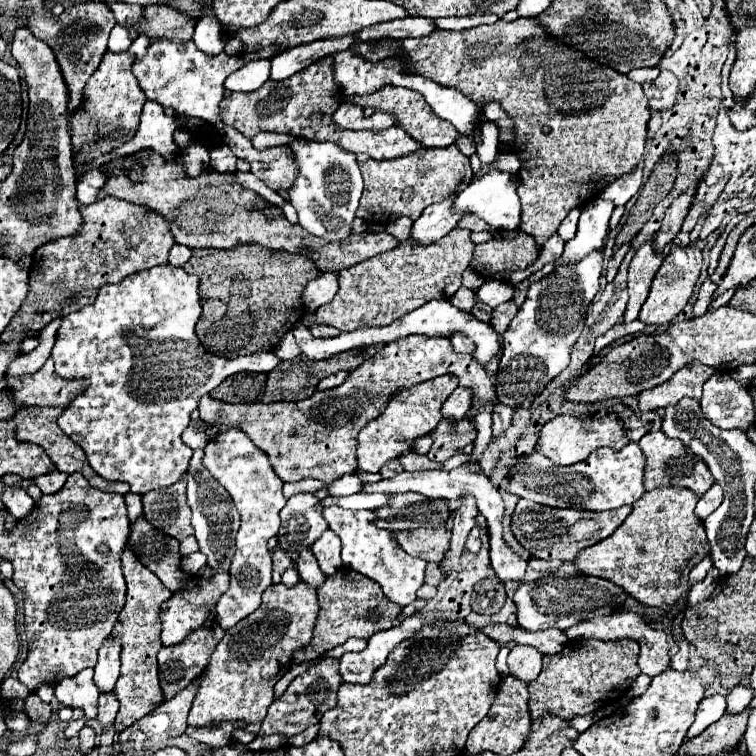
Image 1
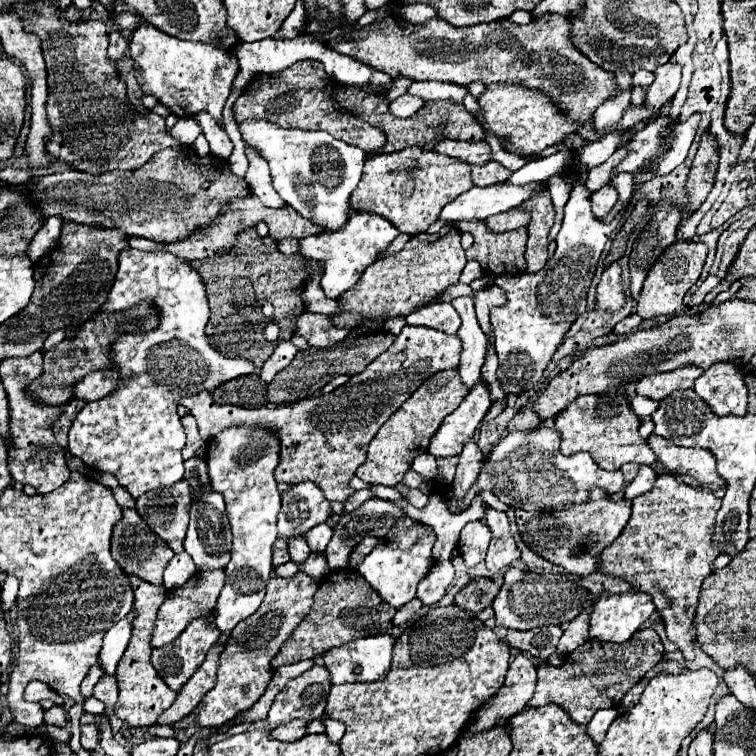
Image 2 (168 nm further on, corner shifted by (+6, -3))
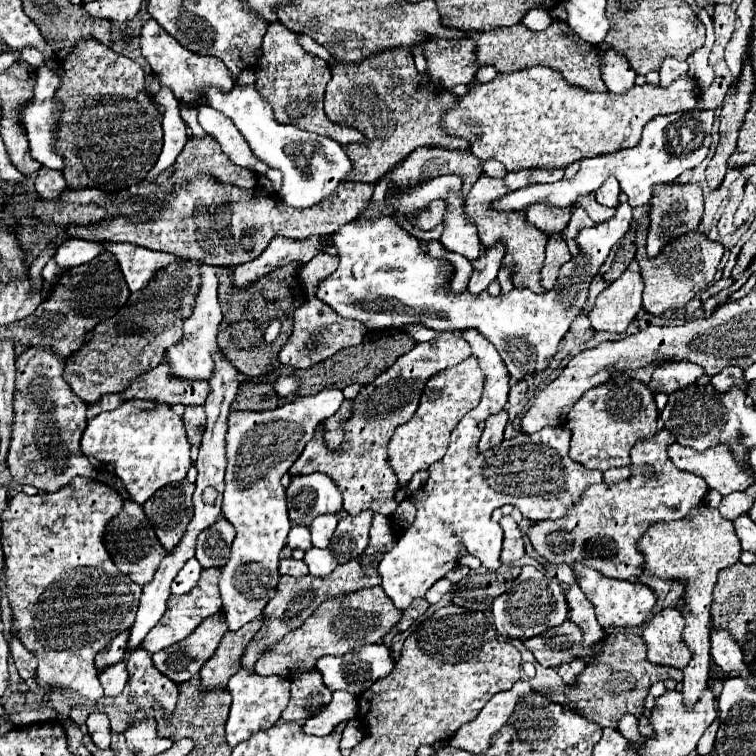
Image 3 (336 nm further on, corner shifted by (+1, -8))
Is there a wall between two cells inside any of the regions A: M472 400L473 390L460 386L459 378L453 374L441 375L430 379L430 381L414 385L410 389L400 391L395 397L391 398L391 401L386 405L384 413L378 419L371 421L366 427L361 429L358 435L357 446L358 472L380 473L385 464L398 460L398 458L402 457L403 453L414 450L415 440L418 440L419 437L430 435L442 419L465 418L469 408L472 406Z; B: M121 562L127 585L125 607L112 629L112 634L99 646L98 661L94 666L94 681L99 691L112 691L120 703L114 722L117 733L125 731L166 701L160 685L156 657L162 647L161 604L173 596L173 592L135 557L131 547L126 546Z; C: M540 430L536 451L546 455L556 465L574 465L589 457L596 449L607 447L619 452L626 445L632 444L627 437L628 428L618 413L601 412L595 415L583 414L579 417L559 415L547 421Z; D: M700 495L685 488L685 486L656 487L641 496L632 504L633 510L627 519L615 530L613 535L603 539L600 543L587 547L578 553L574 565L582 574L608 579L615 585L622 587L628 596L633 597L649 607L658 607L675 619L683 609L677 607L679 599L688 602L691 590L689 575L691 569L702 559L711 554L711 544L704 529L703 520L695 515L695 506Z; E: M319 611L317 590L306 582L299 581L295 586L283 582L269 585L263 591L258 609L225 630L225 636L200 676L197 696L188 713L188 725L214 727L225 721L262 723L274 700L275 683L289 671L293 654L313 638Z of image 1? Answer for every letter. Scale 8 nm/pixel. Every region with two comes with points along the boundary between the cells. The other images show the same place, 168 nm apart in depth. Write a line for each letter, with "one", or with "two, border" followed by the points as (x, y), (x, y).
A: two, border (459, 386), (444, 400), (441, 406), (443, 418)
B: two, border (112, 634), (117, 636), (121, 643), (119, 673), (113, 690)
C: one
D: one
E: one

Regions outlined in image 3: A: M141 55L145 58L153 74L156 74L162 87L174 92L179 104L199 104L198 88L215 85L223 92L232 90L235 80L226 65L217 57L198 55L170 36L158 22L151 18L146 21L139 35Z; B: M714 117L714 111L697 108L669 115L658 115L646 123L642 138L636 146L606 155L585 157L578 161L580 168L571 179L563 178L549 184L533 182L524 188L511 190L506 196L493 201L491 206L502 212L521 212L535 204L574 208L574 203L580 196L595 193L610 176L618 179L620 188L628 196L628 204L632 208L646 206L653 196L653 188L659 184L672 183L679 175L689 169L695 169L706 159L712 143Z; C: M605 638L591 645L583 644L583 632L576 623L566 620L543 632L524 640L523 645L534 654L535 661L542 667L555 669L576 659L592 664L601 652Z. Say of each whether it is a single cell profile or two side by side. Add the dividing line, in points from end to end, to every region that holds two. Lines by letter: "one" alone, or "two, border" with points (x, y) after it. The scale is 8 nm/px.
A: one
B: one
C: one

